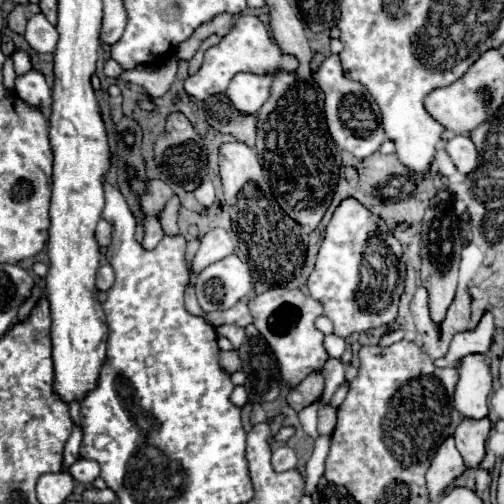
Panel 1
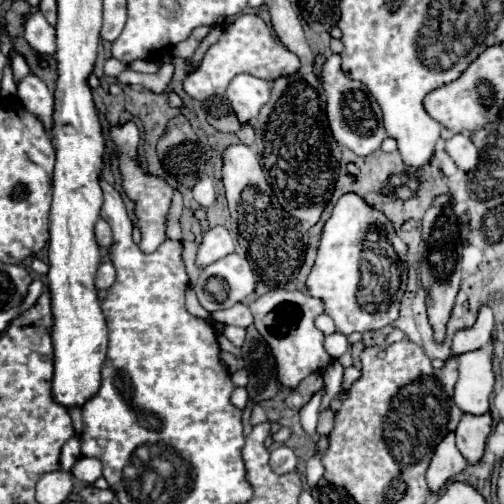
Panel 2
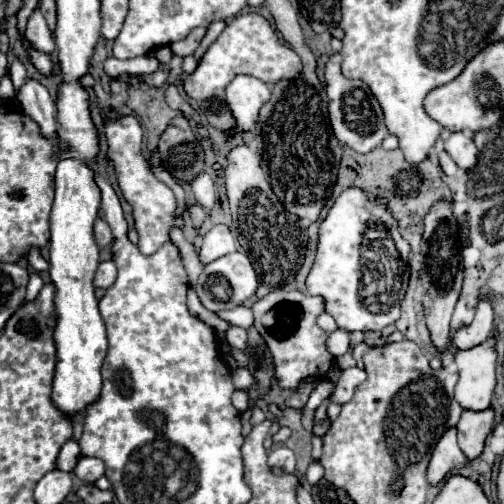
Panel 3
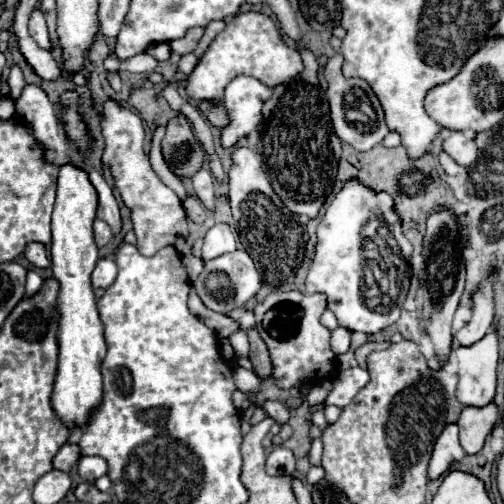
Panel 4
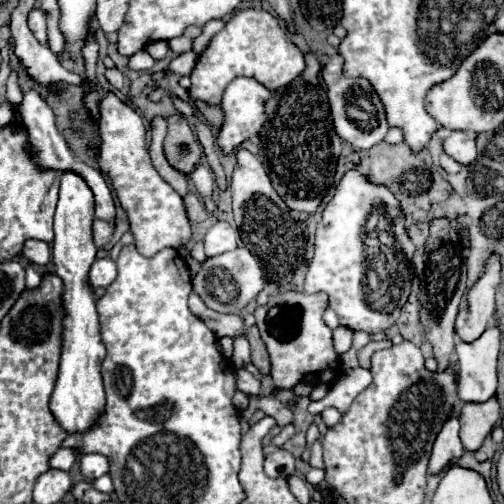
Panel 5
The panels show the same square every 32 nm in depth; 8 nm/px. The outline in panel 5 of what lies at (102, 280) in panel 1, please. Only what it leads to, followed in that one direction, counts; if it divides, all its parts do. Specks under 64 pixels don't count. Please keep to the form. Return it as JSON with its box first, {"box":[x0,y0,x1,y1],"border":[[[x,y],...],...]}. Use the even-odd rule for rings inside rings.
{"box":[90,258,116,288],"border":[[[100,258],[100,260],[94,260],[92,268],[90,268],[90,284],[94,288],[100,288],[100,286],[110,286],[116,278],[116,264],[110,260],[110,258]]]}

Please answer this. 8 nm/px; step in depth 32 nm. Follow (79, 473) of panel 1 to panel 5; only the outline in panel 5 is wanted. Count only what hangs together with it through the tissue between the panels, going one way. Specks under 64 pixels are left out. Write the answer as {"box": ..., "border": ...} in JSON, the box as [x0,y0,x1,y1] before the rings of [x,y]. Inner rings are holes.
{"box":[80,452,110,482],"border":[[[96,452],[82,454],[80,468],[82,468],[82,476],[86,478],[86,482],[92,482],[92,480],[108,474],[110,460],[104,454],[96,454]]]}

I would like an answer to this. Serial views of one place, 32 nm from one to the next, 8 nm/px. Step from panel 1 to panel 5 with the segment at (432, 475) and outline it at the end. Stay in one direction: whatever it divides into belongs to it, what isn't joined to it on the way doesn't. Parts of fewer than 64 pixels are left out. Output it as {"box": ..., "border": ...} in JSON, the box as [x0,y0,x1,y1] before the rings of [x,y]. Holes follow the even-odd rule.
{"box":[428,406,464,474],"border":[[[460,406],[454,408],[452,416],[444,422],[444,426],[440,428],[440,432],[436,436],[436,442],[434,442],[434,448],[430,454],[430,466],[428,466],[428,470],[432,474],[446,470],[452,464],[452,460],[456,460],[464,454],[464,446],[460,442],[458,430],[460,430]]]}

